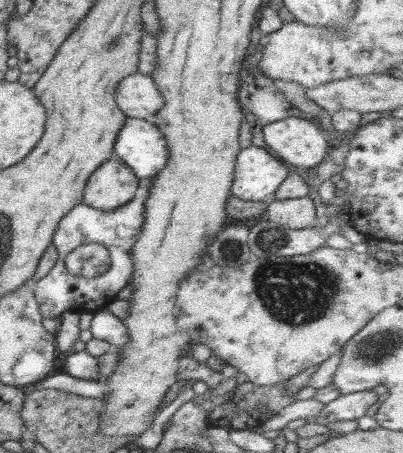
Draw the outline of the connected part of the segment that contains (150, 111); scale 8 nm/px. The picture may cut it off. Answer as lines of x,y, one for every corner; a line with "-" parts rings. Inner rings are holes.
138,71
120,80
114,100
125,116
130,118
152,119
164,106
164,98
153,78

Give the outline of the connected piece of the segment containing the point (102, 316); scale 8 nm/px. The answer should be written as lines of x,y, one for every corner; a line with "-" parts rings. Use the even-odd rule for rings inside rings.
103,308
94,312
89,330
93,337
108,342
116,348
116,351
119,351
123,348
123,344
127,344
125,328
122,319
116,318
114,314
110,314

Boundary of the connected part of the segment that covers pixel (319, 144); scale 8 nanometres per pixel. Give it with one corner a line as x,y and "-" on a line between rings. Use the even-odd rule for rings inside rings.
298,117
266,124
264,140
282,160
310,171
322,162
330,143
324,138
322,129
309,120

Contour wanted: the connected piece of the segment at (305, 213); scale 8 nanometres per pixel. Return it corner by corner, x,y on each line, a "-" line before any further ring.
309,197
280,200
268,200
265,220
290,229
311,228
317,225
316,210

